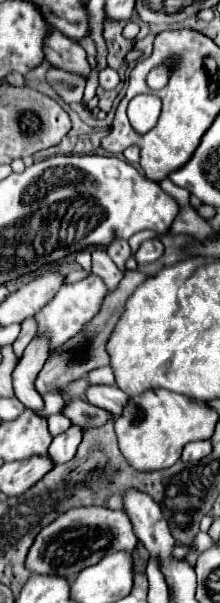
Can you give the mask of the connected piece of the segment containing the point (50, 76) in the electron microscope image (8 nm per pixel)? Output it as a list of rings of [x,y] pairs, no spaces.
[[[49,67],[45,73],[45,79],[65,103],[77,103],[83,99],[83,89],[87,79],[81,79],[81,75],[73,75],[71,71]]]

